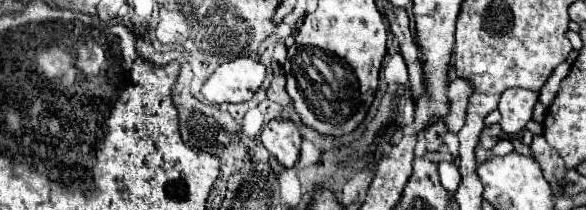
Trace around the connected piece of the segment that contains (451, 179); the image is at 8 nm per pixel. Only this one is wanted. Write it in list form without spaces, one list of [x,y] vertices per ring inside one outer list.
[[[439,162],[439,176],[441,176],[441,184],[449,190],[455,192],[455,188],[461,182],[461,174],[455,162]]]

